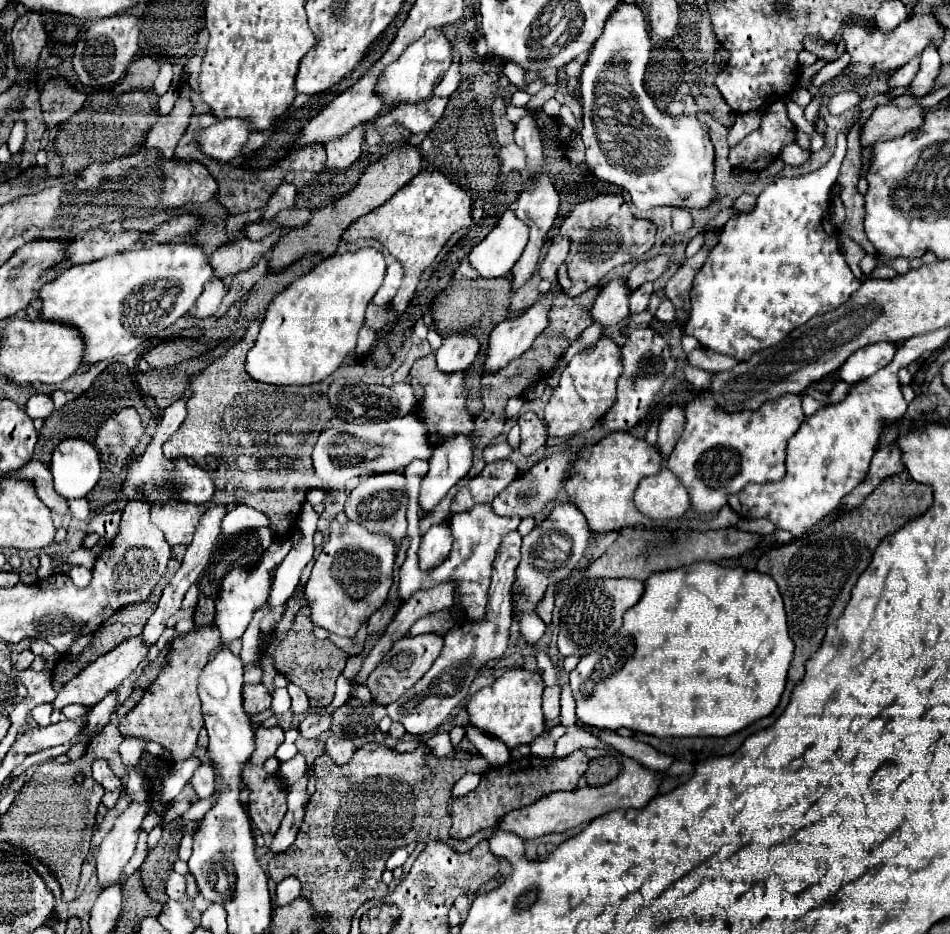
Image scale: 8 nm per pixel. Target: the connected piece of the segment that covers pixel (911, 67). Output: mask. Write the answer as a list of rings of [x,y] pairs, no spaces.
[[[914,58],[906,68],[892,72],[890,78],[888,78],[888,86],[890,88],[900,88],[900,86],[906,88],[912,82],[912,78],[916,76],[916,72],[918,72],[918,58]]]

